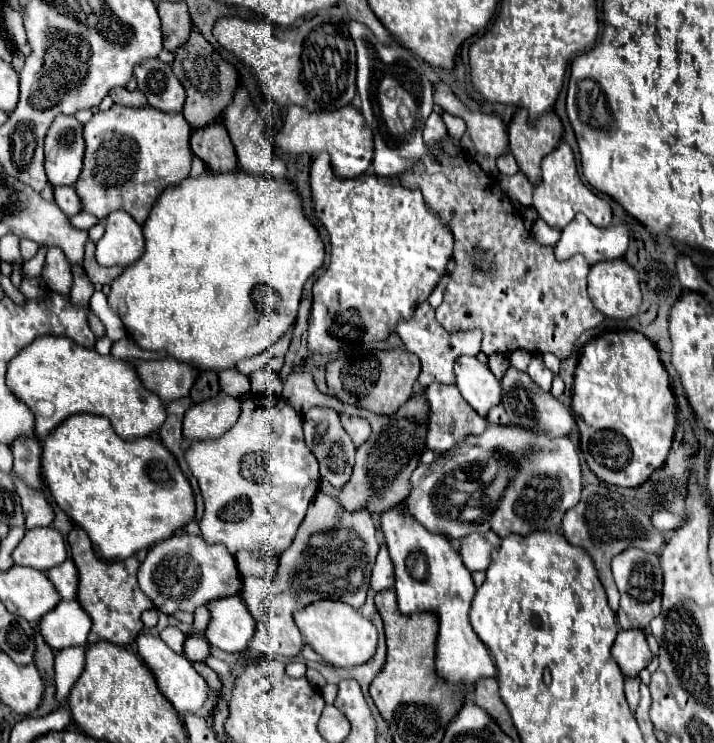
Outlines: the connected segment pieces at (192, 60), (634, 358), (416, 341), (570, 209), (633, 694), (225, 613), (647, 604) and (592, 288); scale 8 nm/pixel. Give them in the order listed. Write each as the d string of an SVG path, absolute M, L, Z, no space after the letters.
M195 25L191 27L191 35L185 41L185 45L181 45L175 51L173 73L177 75L177 79L183 83L185 91L187 91L187 101L185 101L185 107L183 107L183 115L193 129L199 129L199 127L219 119L223 109L231 103L233 91L239 83L235 67L231 63L227 63L213 49L213 45L199 33L199 29Z
M615 331L599 335L587 343L575 371L571 409L581 435L581 451L591 471L603 483L615 487L637 487L667 459L677 427L677 401L659 353L645 335L637 331Z
M425 301L423 305L417 305L413 311L413 317L409 321L401 321L397 325L397 333L409 353L415 353L421 361L421 375L419 375L419 385L425 389L431 383L441 383L441 385L455 385L455 373L453 365L457 357L461 355L477 355L481 347L481 329L460 331L449 333L445 331L437 319L435 319L435 309Z
M561 141L541 163L543 169L543 177L541 183L537 185L537 189L533 189L533 207L537 209L537 213L541 215L541 219L545 219L549 225L555 225L559 229L563 229L567 223L571 223L571 219L575 217L575 213L583 213L593 225L597 227L607 227L611 223L611 207L597 197L595 193L591 193L579 173L577 173L577 165L575 165L575 157L571 147Z
M639 677L625 679L625 695L627 695L627 703L631 709L635 709L639 703L639 685L641 685Z
M227 597L209 603L211 621L205 631L205 639L223 651L245 651L253 635L255 623L241 597Z
M627 549L619 553L611 561L613 577L619 591L619 609L617 609L617 621L623 629L635 629L635 627L649 627L651 619L659 615L661 609L661 589L663 589L663 571L659 565L659 555L649 555L641 549Z
M599 261L589 271L589 297L609 319L629 319L641 307L637 271L625 261Z

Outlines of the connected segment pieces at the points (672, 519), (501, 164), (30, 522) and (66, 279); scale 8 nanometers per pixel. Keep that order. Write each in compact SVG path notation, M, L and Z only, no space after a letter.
M657 511L655 515L653 515L653 525L661 531L671 531L671 529L677 529L677 527L681 527L683 525L683 517L679 517L679 515L673 515L671 511Z
M511 153L501 155L501 157L497 159L497 167L499 167L499 171L501 171L501 173L507 173L507 175L515 175L515 173L519 171L517 161L515 161L515 157L513 157Z
M15 477L15 485L17 485L17 493L21 497L21 505L25 513L25 529L49 527L53 521L53 509L45 499L45 495L41 491L25 487L17 477Z
M47 249L47 257L45 257L41 277L51 291L57 291L61 295L69 295L73 275L69 273L67 259L61 257L61 249Z

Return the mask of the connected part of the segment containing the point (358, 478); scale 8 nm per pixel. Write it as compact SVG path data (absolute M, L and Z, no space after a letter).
M415 393L397 413L383 417L383 415L373 415L373 413L363 413L371 427L373 433L371 437L357 447L355 455L355 465L353 465L353 475L351 479L337 491L329 483L321 483L327 493L339 499L339 503L347 511L355 509L369 509L369 513L383 513L391 509L393 505L399 505L405 501L409 495L409 473L417 467L423 451L425 451L425 433L429 427L429 405L425 405L425 395Z

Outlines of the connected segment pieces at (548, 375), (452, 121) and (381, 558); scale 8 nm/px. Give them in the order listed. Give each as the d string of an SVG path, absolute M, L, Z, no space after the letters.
M535 355L529 363L529 369L527 369L527 375L543 389L543 391L549 391L551 389L551 381L553 381L553 373L543 365L541 357Z
M443 113L443 119L445 119L445 125L447 125L447 131L449 131L449 137L453 139L461 139L463 133L465 133L465 121L449 115L449 113Z
M381 545L379 555L377 555L377 559L375 559L375 565L373 565L373 573L371 573L371 589L373 589L373 591L391 589L393 583L395 583L393 563L391 563L391 559L389 559L387 547Z

